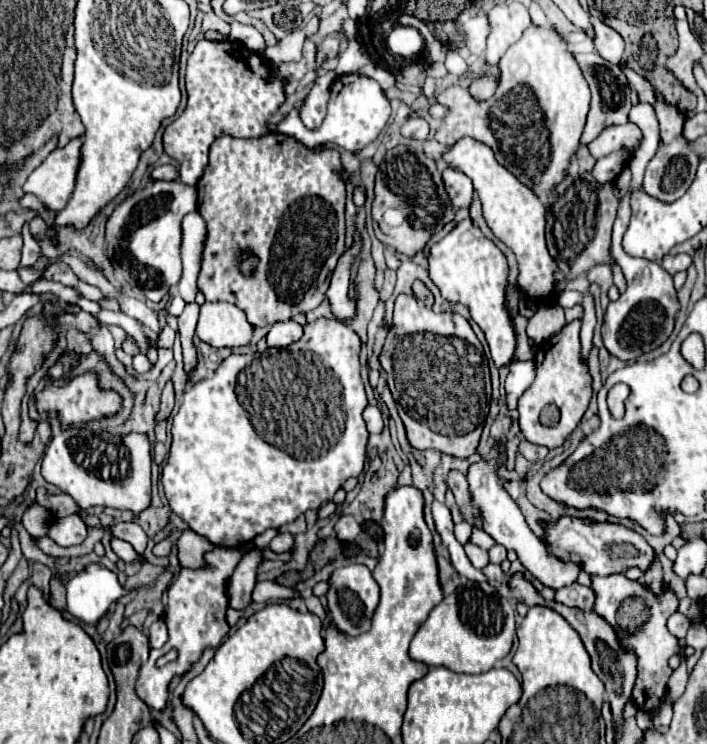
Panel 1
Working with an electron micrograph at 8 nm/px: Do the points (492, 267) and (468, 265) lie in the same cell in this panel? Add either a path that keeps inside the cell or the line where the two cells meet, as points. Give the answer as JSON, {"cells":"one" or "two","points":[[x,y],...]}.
{"cells":"one","points":[[482,264]]}

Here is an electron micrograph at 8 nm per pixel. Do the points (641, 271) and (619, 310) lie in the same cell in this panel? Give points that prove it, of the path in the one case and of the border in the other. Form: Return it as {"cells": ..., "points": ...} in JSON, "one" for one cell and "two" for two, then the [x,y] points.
{"cells":"one","points":[[634,293]]}

